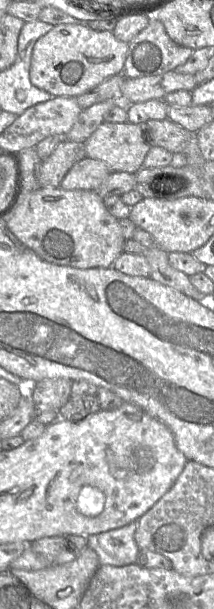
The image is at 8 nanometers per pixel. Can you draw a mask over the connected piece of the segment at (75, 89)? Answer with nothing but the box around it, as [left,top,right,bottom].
[29,24,128,97]

